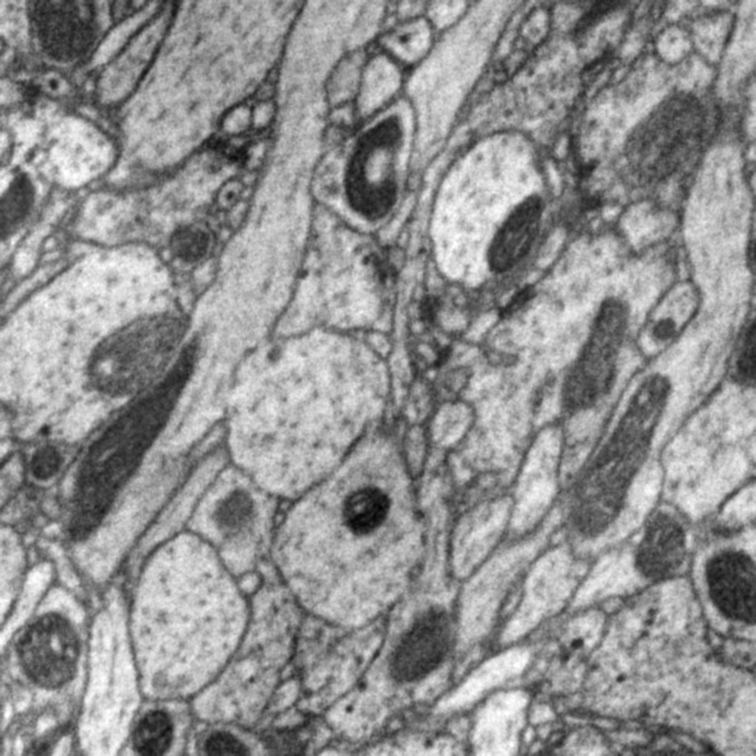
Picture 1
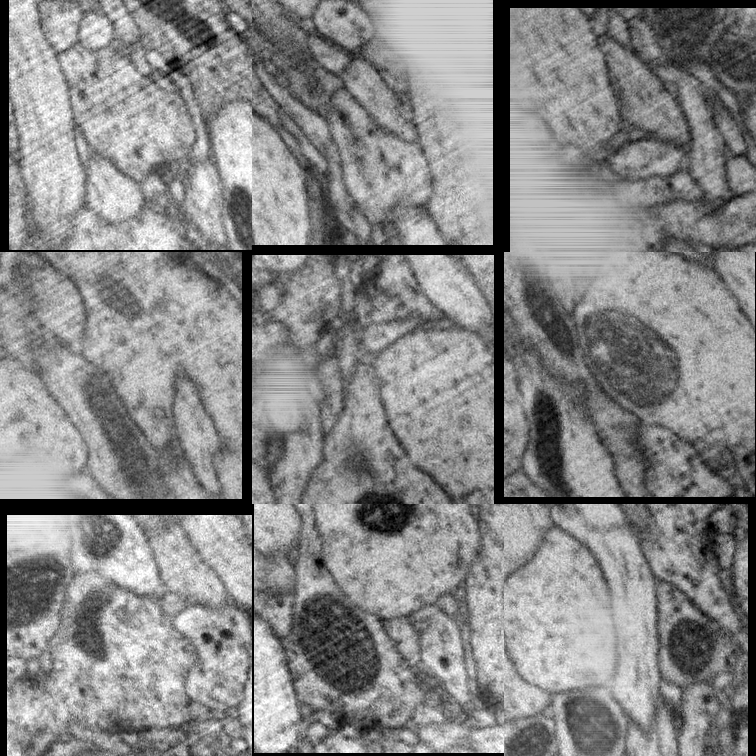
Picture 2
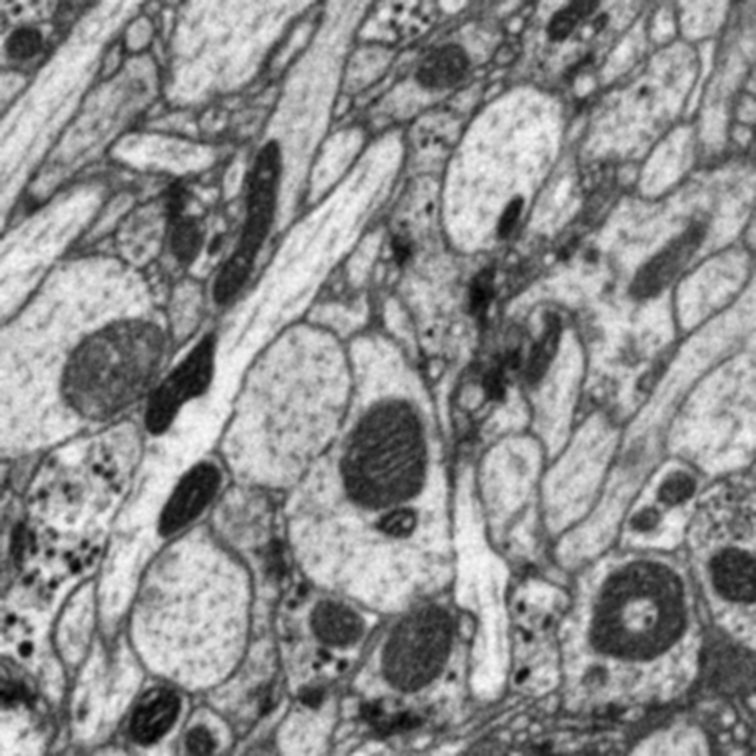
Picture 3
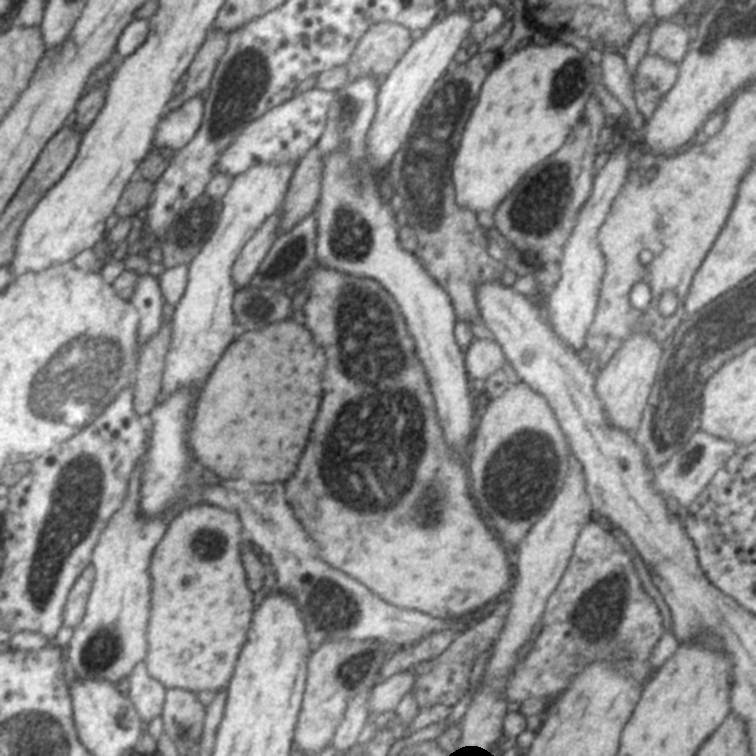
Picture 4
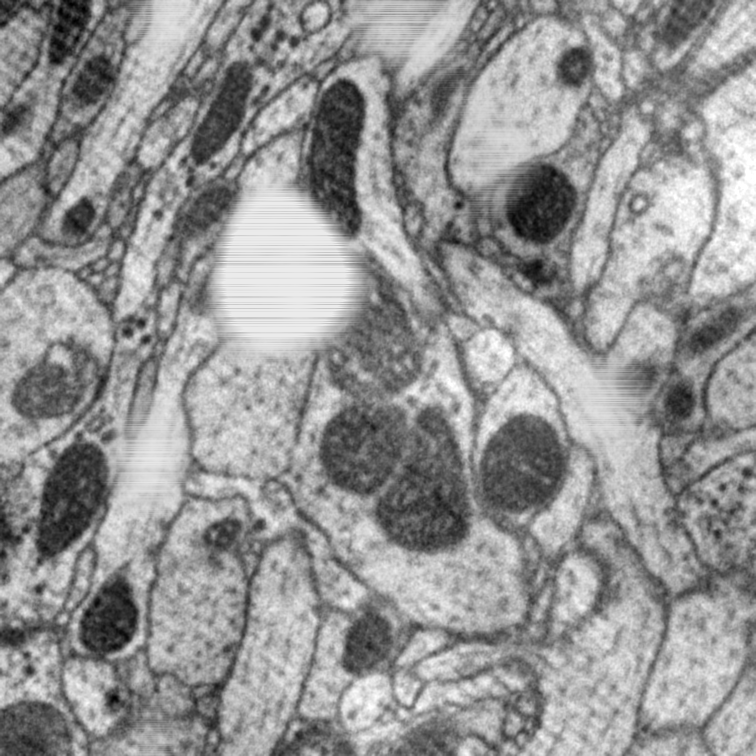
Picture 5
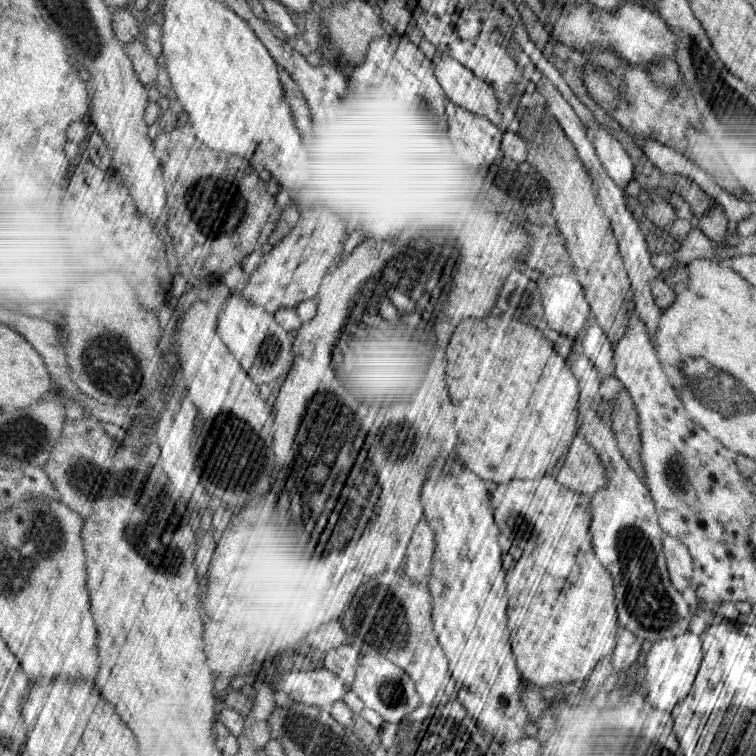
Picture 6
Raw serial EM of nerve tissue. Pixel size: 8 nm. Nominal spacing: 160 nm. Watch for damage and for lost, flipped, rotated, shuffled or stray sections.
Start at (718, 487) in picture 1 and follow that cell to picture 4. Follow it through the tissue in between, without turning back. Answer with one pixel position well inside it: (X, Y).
(750, 396)

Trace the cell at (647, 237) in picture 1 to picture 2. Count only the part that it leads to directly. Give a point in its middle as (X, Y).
(112, 196)

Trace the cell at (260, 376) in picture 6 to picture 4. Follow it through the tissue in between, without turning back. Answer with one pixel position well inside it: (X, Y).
(483, 358)

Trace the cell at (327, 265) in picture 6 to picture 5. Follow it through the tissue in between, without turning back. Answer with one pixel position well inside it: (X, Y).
(625, 445)

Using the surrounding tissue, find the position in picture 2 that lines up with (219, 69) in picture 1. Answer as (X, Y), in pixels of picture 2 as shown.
(542, 77)

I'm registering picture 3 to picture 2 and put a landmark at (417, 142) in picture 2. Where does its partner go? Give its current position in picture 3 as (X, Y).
(327, 150)

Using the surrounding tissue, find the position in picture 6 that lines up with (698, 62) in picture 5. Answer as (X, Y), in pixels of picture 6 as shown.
(57, 62)

